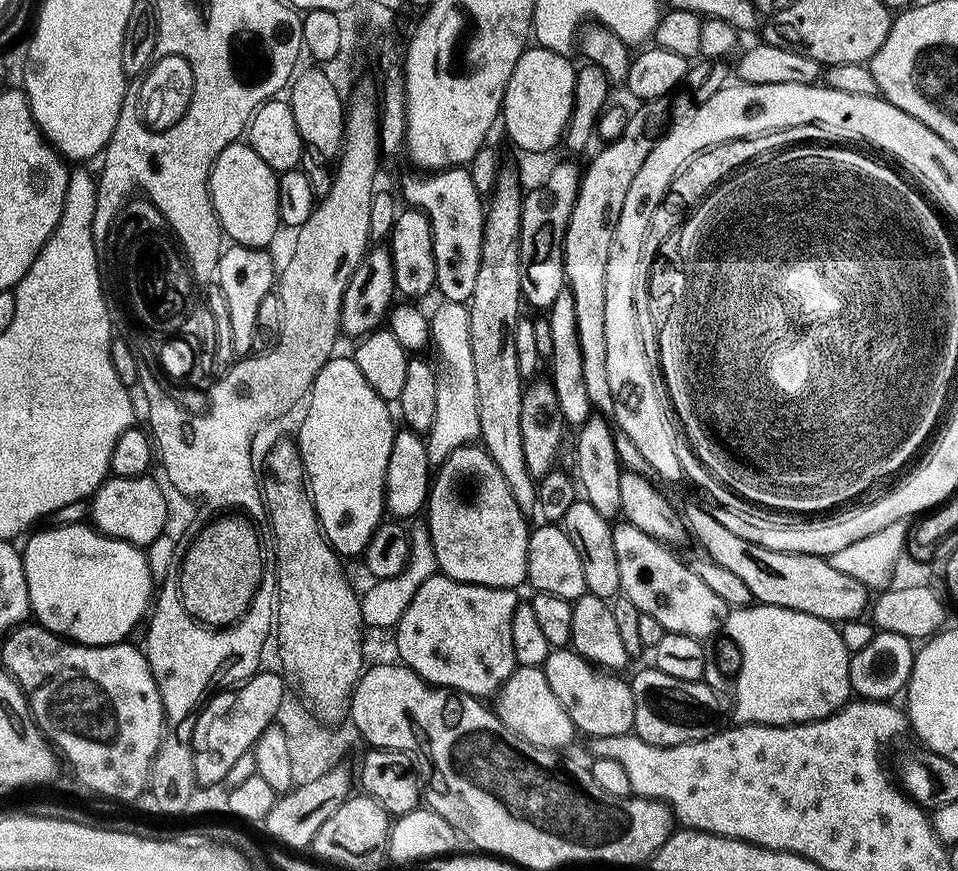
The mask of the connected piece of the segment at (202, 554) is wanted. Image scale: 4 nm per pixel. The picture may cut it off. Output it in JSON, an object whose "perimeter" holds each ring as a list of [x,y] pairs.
{"perimeter":[[[240,514],[220,519],[224,518],[195,537],[181,574],[186,610],[197,623],[212,629],[230,628],[247,615],[266,567],[266,548],[260,545],[257,525]]]}

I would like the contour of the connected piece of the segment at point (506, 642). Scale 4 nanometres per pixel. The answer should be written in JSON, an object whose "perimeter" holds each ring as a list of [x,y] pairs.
{"perimeter":[[[435,574],[420,584],[411,595],[412,600],[407,605],[405,616],[394,628],[397,634],[400,659],[404,667],[417,672],[427,684],[432,685],[434,688],[446,688],[477,698],[495,697],[500,689],[504,687],[505,682],[514,675],[518,667],[518,661],[516,661],[516,611],[520,608],[520,600],[516,597],[517,593],[510,588],[487,588],[481,584],[463,584],[457,580],[451,580],[446,575]]]}

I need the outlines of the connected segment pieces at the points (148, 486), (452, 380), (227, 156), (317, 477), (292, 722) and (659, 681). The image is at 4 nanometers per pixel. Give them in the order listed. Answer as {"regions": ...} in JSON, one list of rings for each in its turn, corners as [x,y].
{"regions":[[[[148,476],[109,478],[90,501],[92,520],[97,532],[115,540],[147,549],[168,529],[168,496]]],[[[443,303],[435,316],[430,320],[432,326],[433,345],[440,352],[440,365],[438,370],[438,402],[435,406],[435,420],[431,430],[427,433],[425,444],[427,456],[432,469],[438,470],[449,460],[450,454],[465,447],[469,442],[477,441],[481,437],[480,394],[474,368],[474,354],[472,352],[471,316],[469,307],[463,304]]],[[[243,143],[231,144],[218,158],[212,184],[212,204],[222,222],[225,237],[240,246],[247,245],[249,241],[256,242],[256,239],[270,239],[272,231],[278,228],[279,202],[280,182],[277,173],[267,168],[251,147]]],[[[333,358],[318,374],[307,401],[308,413],[300,428],[298,447],[304,460],[304,474],[310,489],[312,504],[320,527],[337,556],[363,557],[370,548],[381,524],[386,520],[386,470],[390,466],[390,454],[394,450],[394,438],[398,425],[392,421],[389,401],[384,400],[372,389],[370,382],[358,370],[355,359]]],[[[288,694],[283,700],[276,722],[286,734],[293,780],[297,787],[318,782],[331,768],[341,765],[343,759],[363,741],[361,732],[353,724],[346,724],[336,732],[321,726],[322,722],[315,713],[294,694]]],[[[649,670],[649,672],[638,673],[636,680],[631,681],[631,685],[636,707],[634,710],[636,719],[634,732],[635,735],[642,738],[642,742],[659,748],[673,748],[683,744],[697,744],[703,740],[709,740],[713,736],[717,725],[715,726],[716,720],[712,717],[712,711],[719,706],[720,700],[708,682],[678,682],[678,678],[670,678],[670,674]]]]}

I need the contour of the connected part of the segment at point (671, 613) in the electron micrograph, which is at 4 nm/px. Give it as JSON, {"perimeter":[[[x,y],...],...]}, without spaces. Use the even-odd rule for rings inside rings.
{"perimeter":[[[627,522],[617,523],[612,529],[614,550],[620,563],[620,592],[623,599],[630,601],[640,612],[654,618],[660,630],[665,633],[686,634],[708,642],[711,636],[720,636],[730,611],[727,602],[706,582],[702,582],[695,567],[687,568],[667,543],[643,533],[637,526]]]}

